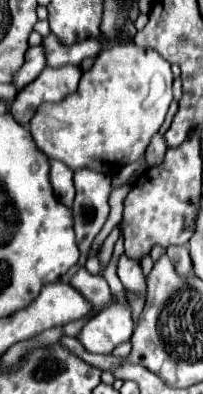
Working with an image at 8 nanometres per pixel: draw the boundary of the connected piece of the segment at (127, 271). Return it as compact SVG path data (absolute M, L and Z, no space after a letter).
M124 253L118 259L118 277L122 285L132 293L146 293L146 279L142 275L140 263L136 259L126 257Z

